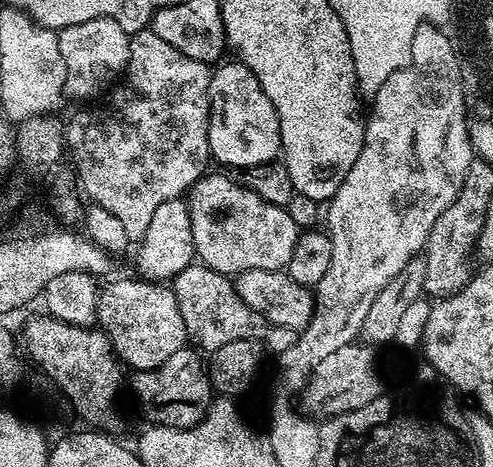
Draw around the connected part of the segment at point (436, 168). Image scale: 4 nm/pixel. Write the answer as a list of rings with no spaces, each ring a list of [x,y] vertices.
[[[427,23],[418,28],[412,41],[410,63],[388,75],[372,101],[370,117],[368,113],[364,121],[366,134],[360,155],[324,209],[325,228],[332,243],[332,263],[328,263],[324,279],[316,287],[314,314],[299,332],[296,343],[280,354],[287,383],[297,387],[305,386],[311,368],[320,359],[328,359],[332,351],[340,351],[340,347],[351,344],[361,334],[368,307],[372,307],[376,295],[388,287],[391,279],[425,250],[432,223],[454,202],[468,167],[476,159],[470,142],[471,122],[466,121],[468,106],[461,85],[458,50],[437,24]]]

